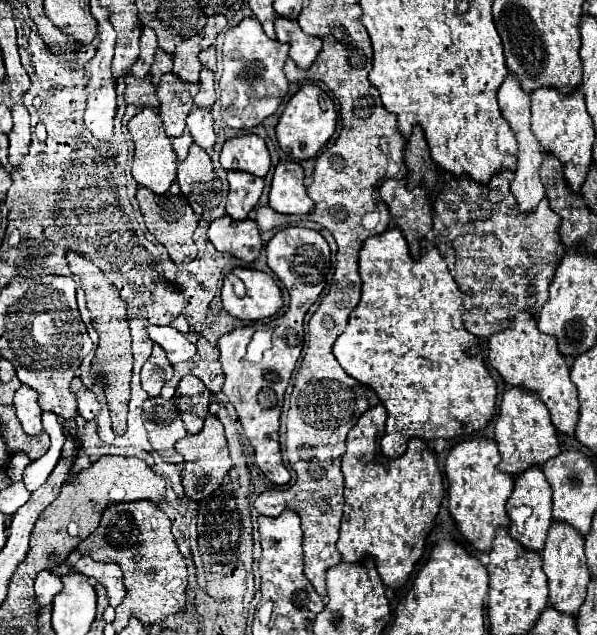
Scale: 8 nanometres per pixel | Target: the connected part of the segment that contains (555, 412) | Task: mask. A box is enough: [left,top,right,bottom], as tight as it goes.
[488,311,578,437]

